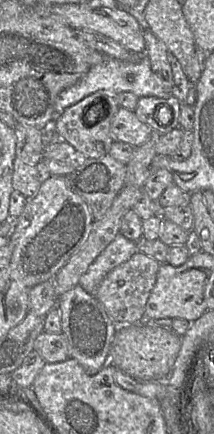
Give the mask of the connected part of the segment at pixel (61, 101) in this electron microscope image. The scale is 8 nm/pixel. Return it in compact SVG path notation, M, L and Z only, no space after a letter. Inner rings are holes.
M144 53L137 55L136 61L122 61L103 55L100 63L94 65L90 70L73 86L60 92L54 102L55 115L61 114L66 108L75 105L86 96L105 90L110 92L131 92L138 97L159 97L169 98L172 90L167 90L159 77L152 71L149 59Z

